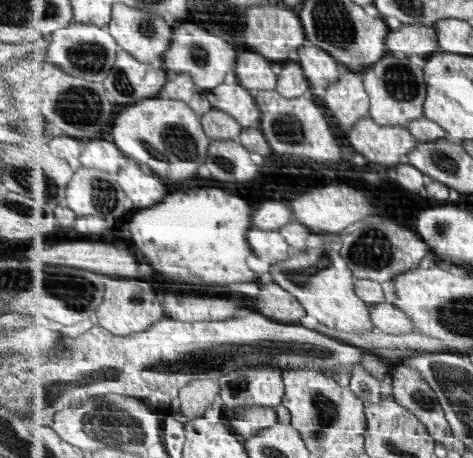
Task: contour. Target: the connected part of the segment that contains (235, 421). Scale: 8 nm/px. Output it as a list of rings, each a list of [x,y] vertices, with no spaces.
[[[249,405],[231,411],[226,409],[223,420],[243,441],[278,423],[275,407],[261,405]]]

